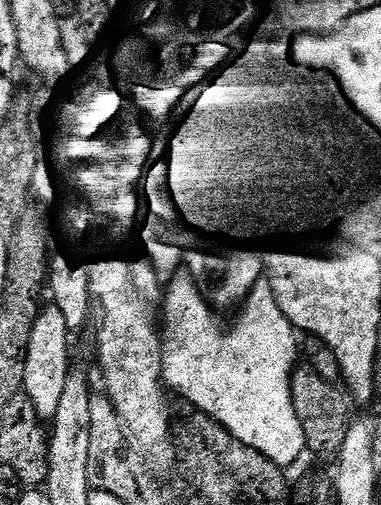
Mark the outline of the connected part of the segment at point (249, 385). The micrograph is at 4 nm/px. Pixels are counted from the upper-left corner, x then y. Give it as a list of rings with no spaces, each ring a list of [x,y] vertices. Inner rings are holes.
[[[176,275],[166,288],[163,324],[161,320],[164,385],[172,393],[187,396],[195,407],[192,409],[213,417],[245,446],[253,446],[277,465],[293,463],[307,448],[291,397],[291,373],[297,367],[297,332],[277,306],[271,285],[261,278],[252,286],[231,328],[222,328],[210,316],[213,309],[190,276]]]

